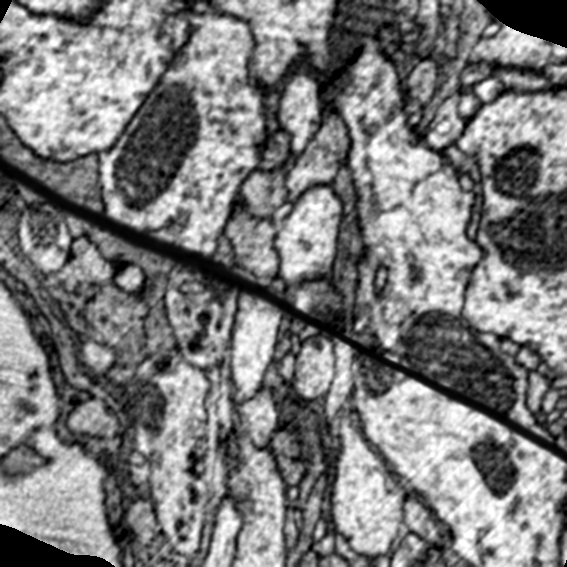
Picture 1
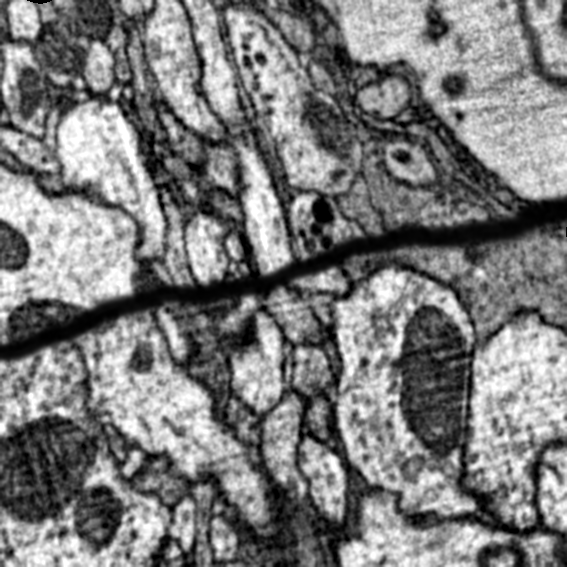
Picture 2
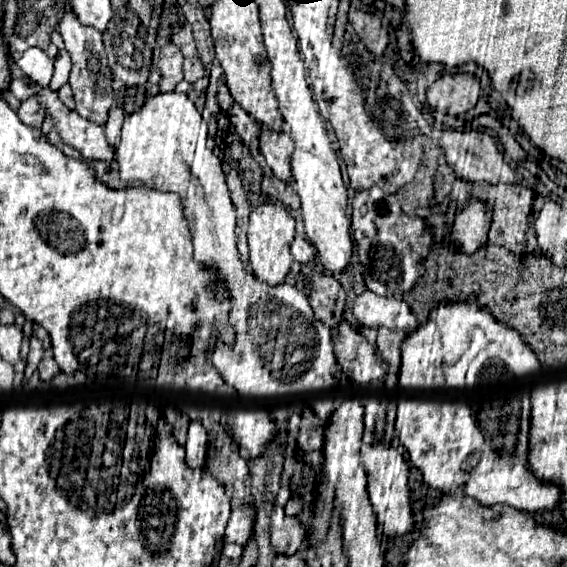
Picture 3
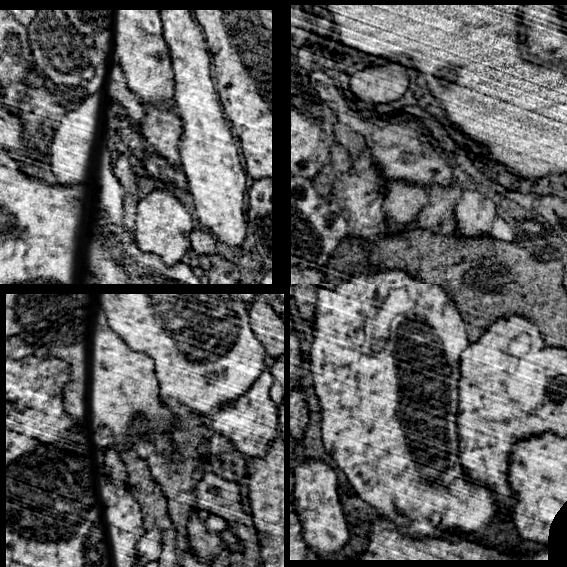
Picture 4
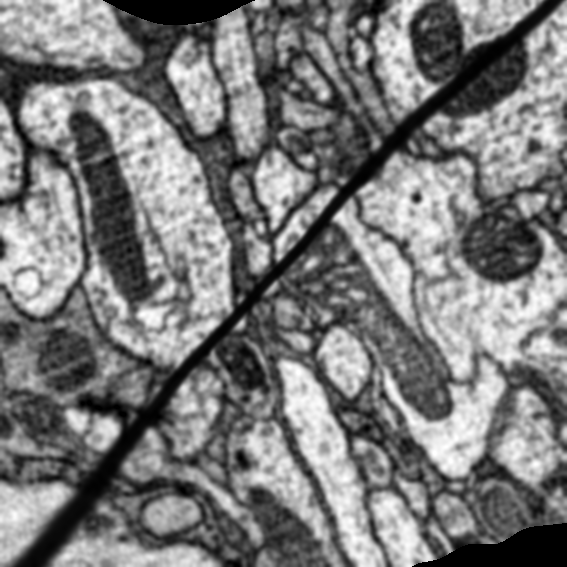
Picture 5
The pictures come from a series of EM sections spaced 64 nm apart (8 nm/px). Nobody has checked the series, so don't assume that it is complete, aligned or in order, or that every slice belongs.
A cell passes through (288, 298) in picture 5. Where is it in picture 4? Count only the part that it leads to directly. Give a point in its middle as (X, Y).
(225, 278)

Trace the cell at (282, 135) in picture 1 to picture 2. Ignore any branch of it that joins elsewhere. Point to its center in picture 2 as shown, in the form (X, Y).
(318, 418)

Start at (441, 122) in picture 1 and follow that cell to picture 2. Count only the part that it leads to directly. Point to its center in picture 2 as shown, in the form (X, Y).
(182, 529)

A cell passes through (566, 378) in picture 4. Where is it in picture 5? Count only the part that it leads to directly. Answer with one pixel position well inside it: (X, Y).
(42, 230)

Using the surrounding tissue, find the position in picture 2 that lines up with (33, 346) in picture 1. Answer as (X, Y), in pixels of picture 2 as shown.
(470, 147)

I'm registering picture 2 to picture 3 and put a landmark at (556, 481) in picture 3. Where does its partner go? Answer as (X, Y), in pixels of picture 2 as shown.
(496, 483)

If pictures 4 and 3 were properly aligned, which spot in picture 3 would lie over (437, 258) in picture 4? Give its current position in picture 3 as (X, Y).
(513, 275)

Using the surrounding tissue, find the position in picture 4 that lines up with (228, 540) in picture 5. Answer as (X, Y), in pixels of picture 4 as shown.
(333, 54)

